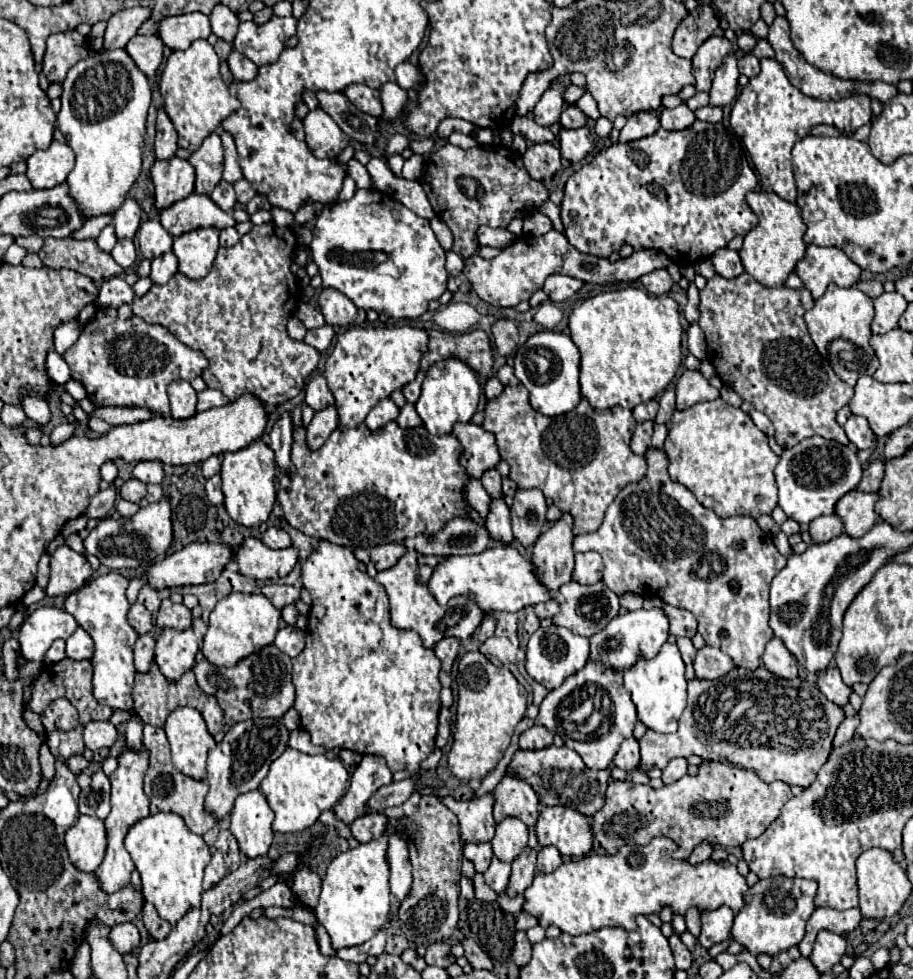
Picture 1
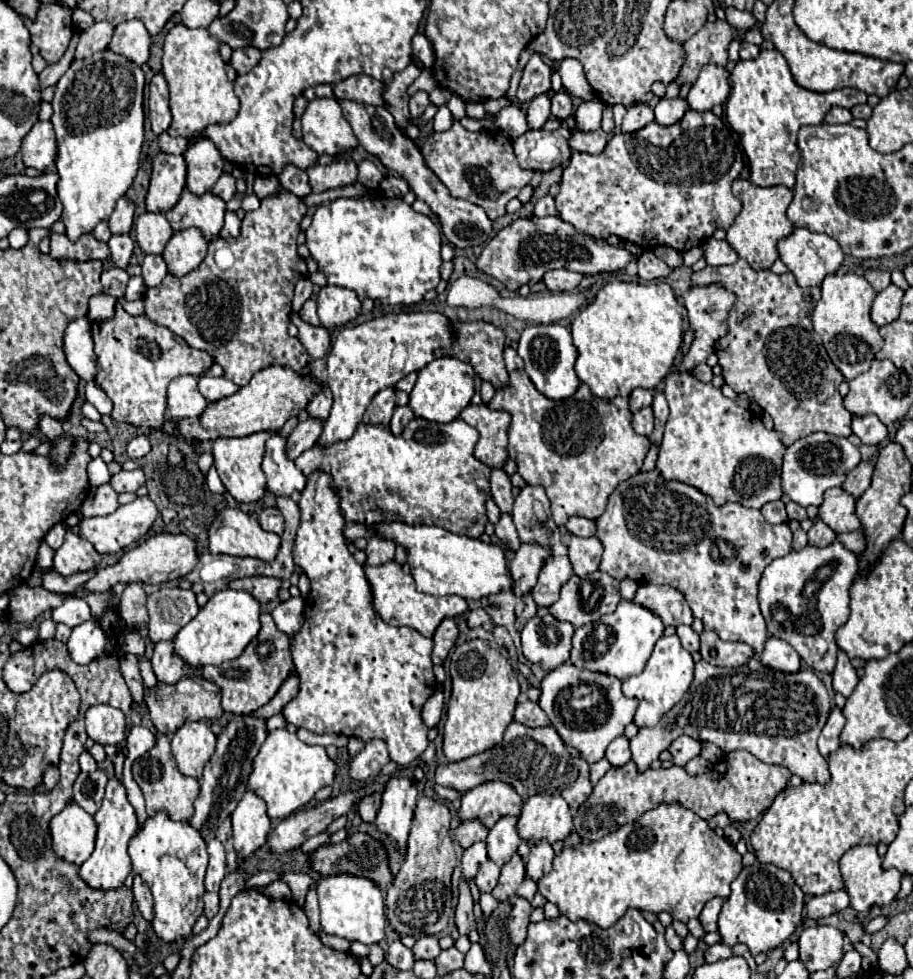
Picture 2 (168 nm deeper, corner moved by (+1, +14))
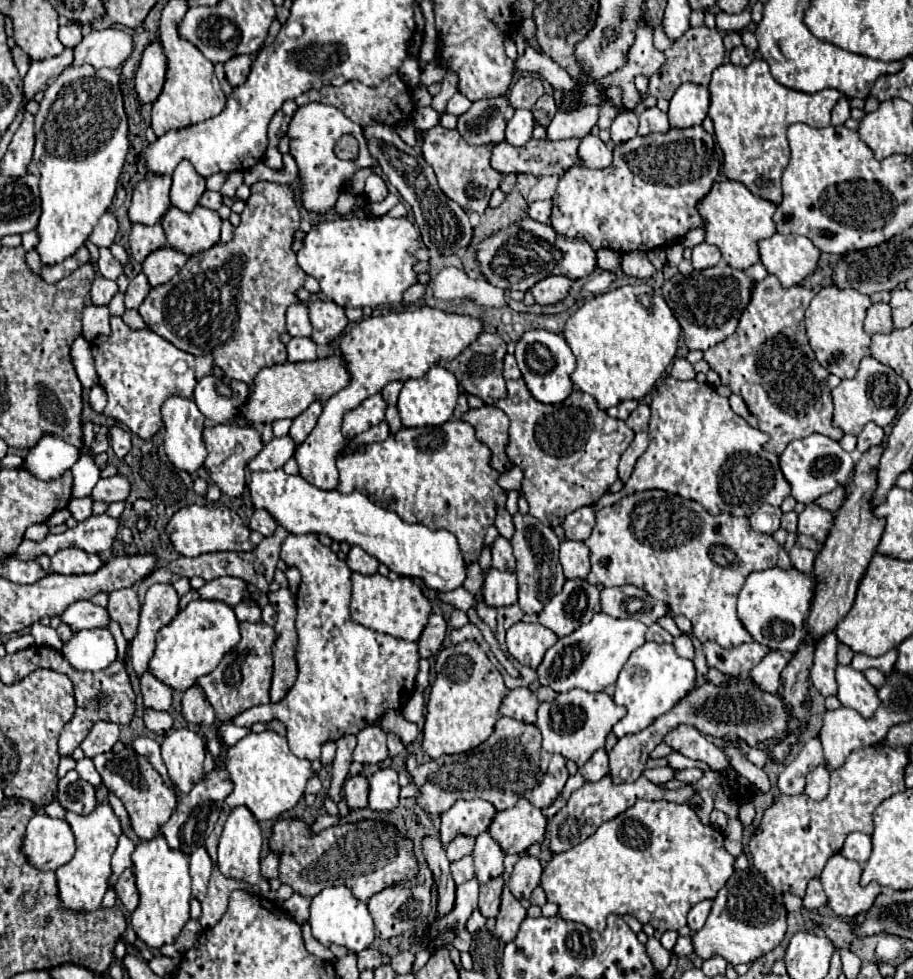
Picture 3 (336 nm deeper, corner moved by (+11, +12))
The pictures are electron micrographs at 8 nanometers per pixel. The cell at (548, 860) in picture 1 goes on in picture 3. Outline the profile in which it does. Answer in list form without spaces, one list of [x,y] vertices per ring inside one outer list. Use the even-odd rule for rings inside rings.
[[[530,854],[520,856],[520,860],[514,866],[512,876],[510,876],[510,884],[508,884],[510,886],[510,892],[516,898],[530,898],[532,890],[540,882],[540,876],[542,876],[540,860],[536,856],[530,856]]]

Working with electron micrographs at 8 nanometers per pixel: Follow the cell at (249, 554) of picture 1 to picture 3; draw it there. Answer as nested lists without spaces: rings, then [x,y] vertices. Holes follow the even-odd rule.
[[[184,506],[168,522],[166,532],[172,540],[172,546],[182,556],[200,556],[206,552],[252,552],[256,544],[250,542],[250,528],[244,526],[240,516],[228,506]]]

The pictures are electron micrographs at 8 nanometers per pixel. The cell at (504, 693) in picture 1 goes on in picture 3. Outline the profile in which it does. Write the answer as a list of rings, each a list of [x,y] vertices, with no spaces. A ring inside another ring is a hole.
[[[460,642],[440,650],[436,658],[436,682],[428,698],[428,714],[424,724],[422,746],[430,758],[442,754],[462,754],[480,746],[492,732],[498,720],[498,708],[506,698],[502,674],[488,660],[476,642]]]

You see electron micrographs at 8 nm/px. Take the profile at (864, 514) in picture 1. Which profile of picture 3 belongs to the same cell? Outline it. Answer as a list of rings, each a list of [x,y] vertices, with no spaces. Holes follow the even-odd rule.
[[[816,502],[806,504],[806,510],[798,516],[798,532],[814,536],[820,542],[828,538],[832,524],[834,524],[834,516],[828,510],[820,508]]]

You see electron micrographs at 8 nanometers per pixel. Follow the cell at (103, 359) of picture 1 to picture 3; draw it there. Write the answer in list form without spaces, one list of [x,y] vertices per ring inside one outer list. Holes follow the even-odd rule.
[[[112,316],[112,332],[108,336],[96,336],[90,346],[100,386],[108,394],[104,416],[122,422],[132,434],[144,440],[150,440],[160,430],[160,404],[166,396],[178,392],[192,398],[194,384],[212,374],[212,356],[192,356],[182,352],[150,328],[132,330],[120,316]]]

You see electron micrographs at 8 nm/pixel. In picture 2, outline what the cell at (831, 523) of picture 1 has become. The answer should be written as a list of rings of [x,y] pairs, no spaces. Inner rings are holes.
[[[814,520],[814,526],[808,530],[810,546],[828,546],[834,542],[834,538],[836,538],[836,534],[822,520]]]

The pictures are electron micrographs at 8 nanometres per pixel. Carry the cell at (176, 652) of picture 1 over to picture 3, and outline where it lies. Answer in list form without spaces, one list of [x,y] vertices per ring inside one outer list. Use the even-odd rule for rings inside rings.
[[[148,670],[140,678],[140,688],[144,696],[144,706],[156,708],[156,710],[168,710],[172,704],[172,688],[158,680]]]

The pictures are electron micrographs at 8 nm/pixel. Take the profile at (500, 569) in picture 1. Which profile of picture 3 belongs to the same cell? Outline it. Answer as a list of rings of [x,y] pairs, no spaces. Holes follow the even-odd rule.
[[[252,472],[250,498],[254,508],[264,508],[272,518],[292,534],[326,534],[336,542],[348,542],[364,548],[376,556],[398,576],[420,578],[426,588],[434,592],[450,592],[464,586],[466,564],[454,534],[446,530],[432,530],[422,524],[406,524],[396,512],[368,500],[360,492],[342,494],[338,490],[320,490],[308,484],[302,476],[288,476],[286,472]]]

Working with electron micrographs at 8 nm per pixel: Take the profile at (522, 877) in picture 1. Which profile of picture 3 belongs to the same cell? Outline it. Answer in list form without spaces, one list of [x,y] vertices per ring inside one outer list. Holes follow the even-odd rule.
[[[498,876],[494,880],[490,880],[488,884],[484,884],[480,888],[480,912],[486,916],[486,918],[496,918],[498,916],[498,910],[500,910],[500,896],[502,896],[502,888],[506,886],[506,878],[504,876]]]

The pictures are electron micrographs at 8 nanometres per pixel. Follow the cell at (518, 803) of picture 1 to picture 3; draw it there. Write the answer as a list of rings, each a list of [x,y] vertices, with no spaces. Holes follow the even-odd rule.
[[[482,798],[458,800],[448,812],[442,814],[440,840],[444,846],[448,846],[450,840],[458,834],[476,838],[480,832],[490,828],[494,816],[496,816],[496,806],[488,800]]]

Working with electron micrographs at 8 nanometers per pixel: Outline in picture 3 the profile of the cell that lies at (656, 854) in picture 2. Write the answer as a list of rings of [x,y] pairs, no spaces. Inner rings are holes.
[[[638,800],[638,804],[628,808],[622,816],[602,824],[578,846],[554,854],[544,868],[540,886],[546,892],[546,900],[558,904],[558,914],[564,920],[580,922],[590,930],[602,932],[606,928],[608,914],[632,914],[642,924],[650,922],[658,932],[666,932],[686,926],[690,906],[716,896],[722,884],[726,884],[726,880],[732,876],[732,864],[734,856],[726,852],[724,836],[716,828],[700,824],[694,806]]]

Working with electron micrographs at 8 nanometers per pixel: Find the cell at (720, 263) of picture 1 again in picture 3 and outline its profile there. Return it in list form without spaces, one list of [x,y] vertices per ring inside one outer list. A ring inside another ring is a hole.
[[[704,242],[704,244],[698,244],[698,246],[692,248],[692,266],[696,270],[712,268],[712,266],[716,266],[720,262],[720,258],[722,258],[720,250],[716,246],[712,246],[712,244]]]

